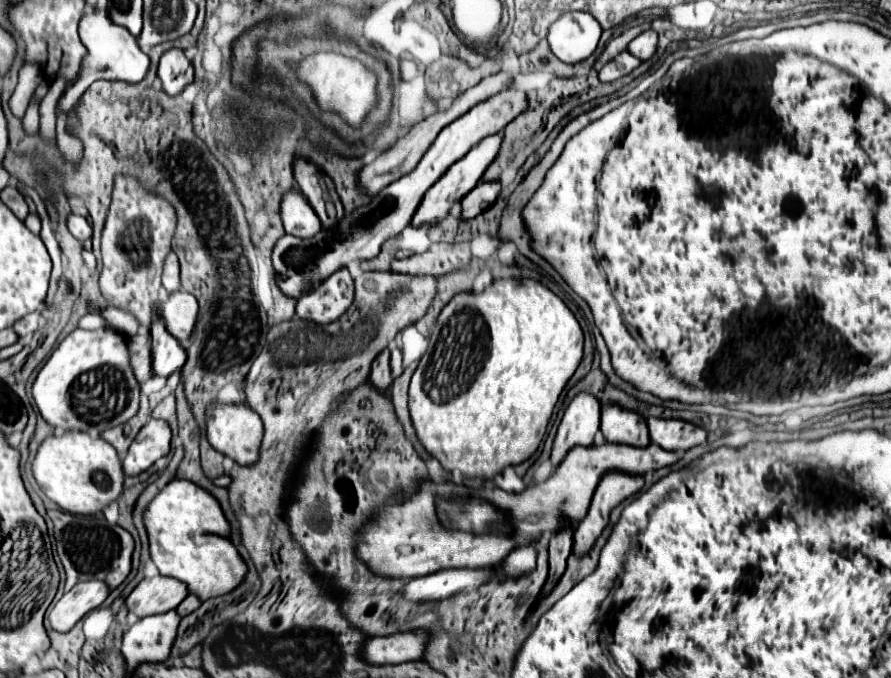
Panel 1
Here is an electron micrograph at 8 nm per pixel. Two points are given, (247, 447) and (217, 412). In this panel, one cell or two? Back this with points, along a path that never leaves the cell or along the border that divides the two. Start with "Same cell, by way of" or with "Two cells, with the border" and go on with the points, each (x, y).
Same cell, by way of (227, 428)

